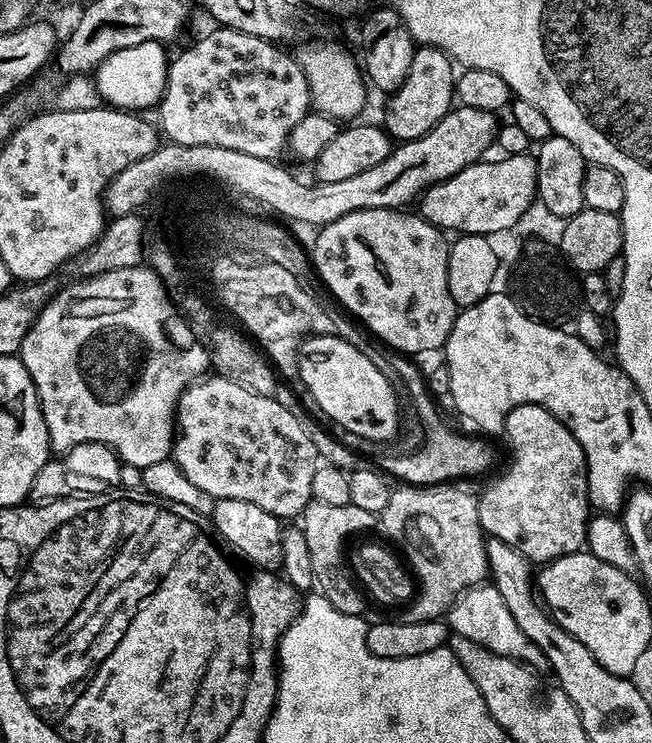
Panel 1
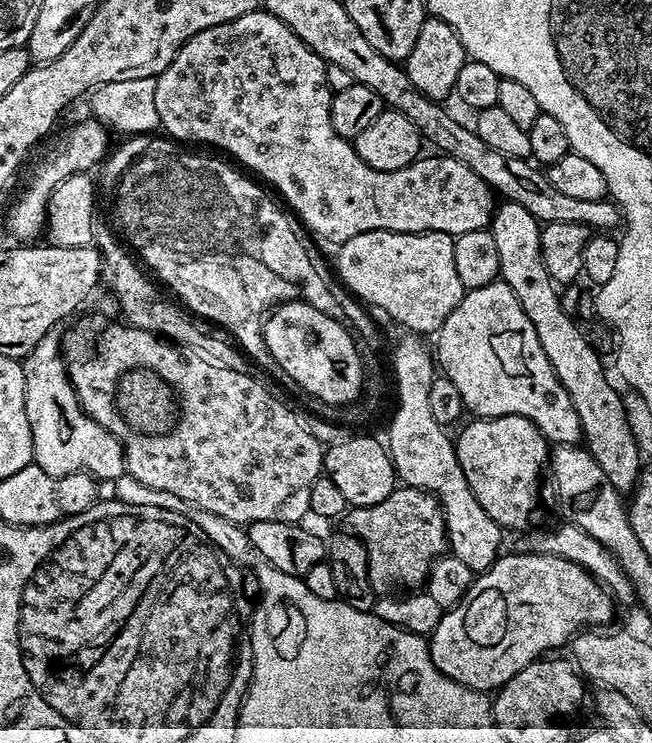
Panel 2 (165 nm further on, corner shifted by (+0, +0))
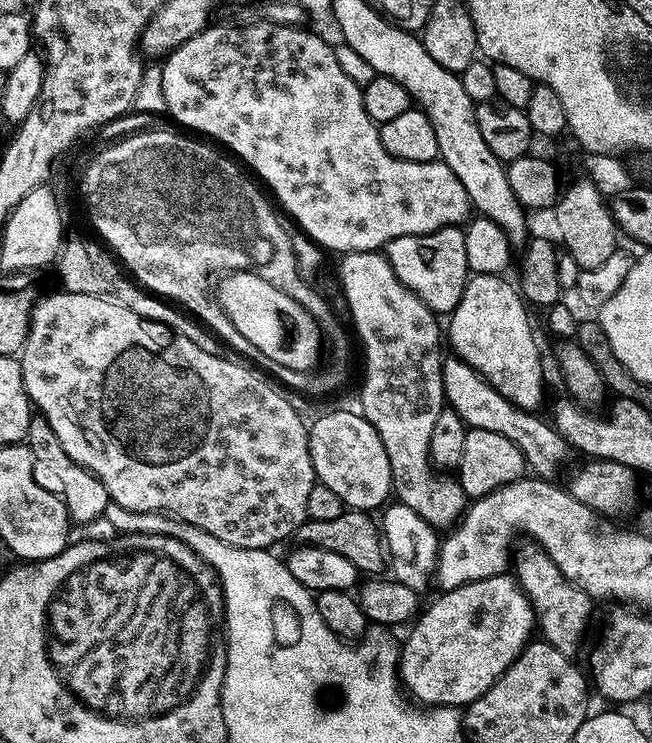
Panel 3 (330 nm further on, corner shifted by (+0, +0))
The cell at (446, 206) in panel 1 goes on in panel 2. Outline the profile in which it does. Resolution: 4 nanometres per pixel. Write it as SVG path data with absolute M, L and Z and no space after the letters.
M263 10L247 12L230 22L222 22L218 26L210 26L210 30L202 30L198 34L194 34L194 38L190 38L178 50L174 62L170 62L170 66L166 66L166 70L162 75L155 77L155 82L154 103L158 106L158 118L160 119L160 128L163 131L168 131L176 140L201 140L204 144L213 144L214 147L221 148L221 150L216 149L221 153L229 152L229 154L224 154L231 157L237 165L247 169L249 173L259 177L265 185L273 184L284 195L285 201L283 200L283 203L293 213L296 211L300 215L301 222L309 228L310 231L308 232L313 237L319 238L318 236L321 236L324 240L333 240L333 245L339 246L358 234L366 234L374 230L441 232L455 238L466 234L470 230L485 230L491 225L494 211L494 193L492 189L488 184L482 182L480 175L474 174L474 170L470 170L470 166L466 166L454 158L443 154L432 154L436 156L428 157L425 155L423 158L417 158L410 166L403 168L401 172L379 172L374 170L374 166L366 166L366 162L362 162L362 158L358 158L355 143L342 138L336 133L332 125L333 90L328 85L328 68L324 60L318 54L314 54L314 50L310 50L310 46L306 46L306 42L302 42L302 38L298 38L298 34L294 34L294 30L290 30L290 26L286 26L286 22L274 18L274 14Z

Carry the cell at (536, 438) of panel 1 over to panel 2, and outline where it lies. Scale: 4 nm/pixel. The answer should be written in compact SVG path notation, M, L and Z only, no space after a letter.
M489 416L487 418L469 419L469 424L455 437L458 466L462 466L462 474L466 474L466 482L470 482L470 490L474 490L474 498L482 505L482 510L498 522L501 529L524 528L528 519L536 512L540 504L540 471L545 471L550 460L548 439L538 430L534 422L524 416Z

